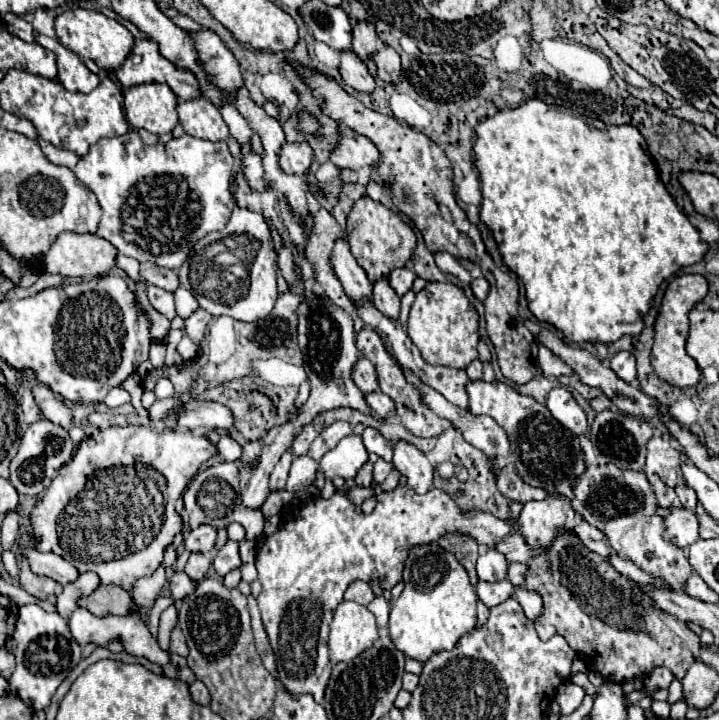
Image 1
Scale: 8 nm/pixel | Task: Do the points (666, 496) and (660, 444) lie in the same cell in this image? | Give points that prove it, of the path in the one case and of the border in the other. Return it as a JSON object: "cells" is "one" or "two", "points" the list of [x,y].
{"cells":"two","points":[[648,474],[657,474],[670,488],[674,488]]}

